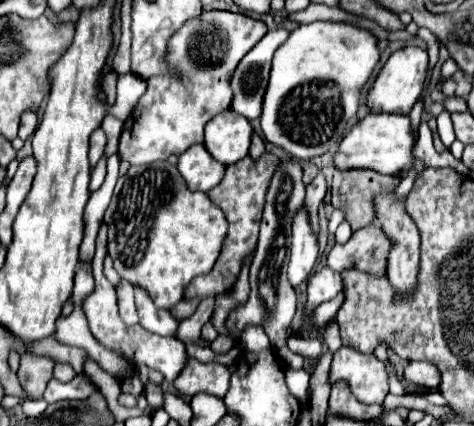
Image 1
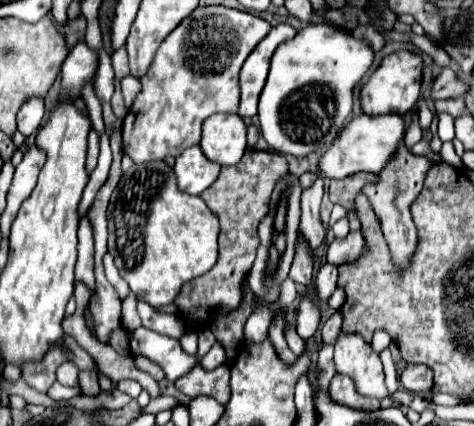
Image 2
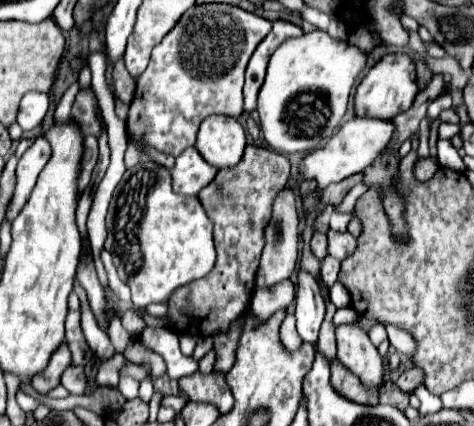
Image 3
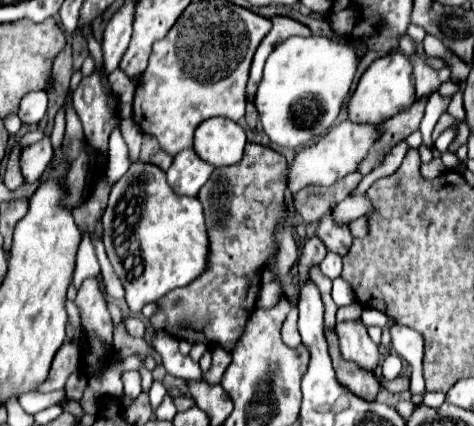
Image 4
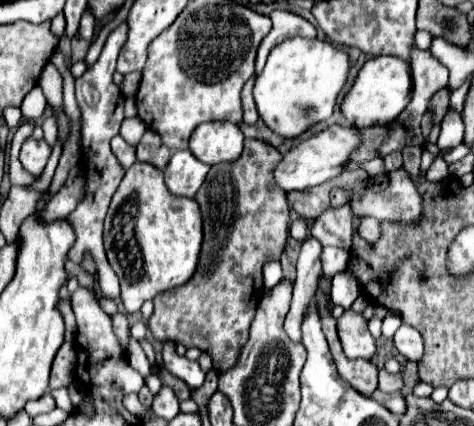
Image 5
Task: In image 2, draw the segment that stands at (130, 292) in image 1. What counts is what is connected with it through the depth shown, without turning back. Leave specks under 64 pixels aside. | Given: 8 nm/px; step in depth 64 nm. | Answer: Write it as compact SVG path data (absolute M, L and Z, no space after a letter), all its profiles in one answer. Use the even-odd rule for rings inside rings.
M130 294L124 302L122 302L122 326L132 332L132 328L140 328L142 322L140 322L140 316L136 312L136 296Z

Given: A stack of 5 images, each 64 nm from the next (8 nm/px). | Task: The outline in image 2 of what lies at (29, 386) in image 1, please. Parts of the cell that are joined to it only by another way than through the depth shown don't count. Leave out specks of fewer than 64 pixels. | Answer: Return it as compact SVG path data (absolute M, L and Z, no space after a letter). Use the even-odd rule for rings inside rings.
M64 346L52 348L40 364L26 364L22 370L22 378L38 392L48 392L48 388L56 382L56 368L66 360L68 356Z

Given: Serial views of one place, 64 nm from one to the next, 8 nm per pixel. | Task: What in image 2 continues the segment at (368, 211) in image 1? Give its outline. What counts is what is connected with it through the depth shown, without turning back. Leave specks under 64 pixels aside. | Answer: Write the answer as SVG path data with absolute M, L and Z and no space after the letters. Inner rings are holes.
M360 172L360 174L354 174L354 176L348 176L348 178L342 178L342 180L332 180L330 182L330 188L328 188L328 194L330 194L330 200L334 204L342 204L346 208L350 208L350 230L360 230L360 220L354 212L354 200L356 196L362 192L362 186L366 182L374 182L376 176L374 174L368 174L368 172Z

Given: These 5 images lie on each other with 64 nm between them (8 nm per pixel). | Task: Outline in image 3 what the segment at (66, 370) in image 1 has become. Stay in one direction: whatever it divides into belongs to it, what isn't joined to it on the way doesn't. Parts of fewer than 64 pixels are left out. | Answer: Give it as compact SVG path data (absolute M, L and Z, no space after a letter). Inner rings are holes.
M70 366L68 372L64 372L64 376L62 376L62 386L70 394L84 394L84 390L86 390L86 374L84 374L84 368Z

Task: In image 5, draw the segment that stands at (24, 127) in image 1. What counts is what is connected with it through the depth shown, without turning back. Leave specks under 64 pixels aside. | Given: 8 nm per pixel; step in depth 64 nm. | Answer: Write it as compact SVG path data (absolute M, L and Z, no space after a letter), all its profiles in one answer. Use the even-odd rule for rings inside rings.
M40 86L32 88L32 92L28 92L28 96L24 98L20 108L22 108L24 120L38 120L46 108L46 98L42 94L42 88Z

